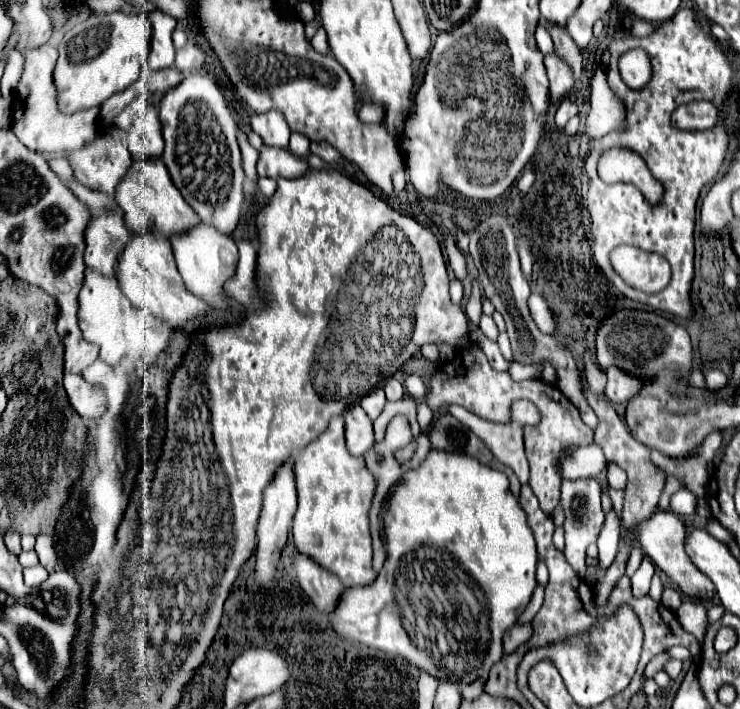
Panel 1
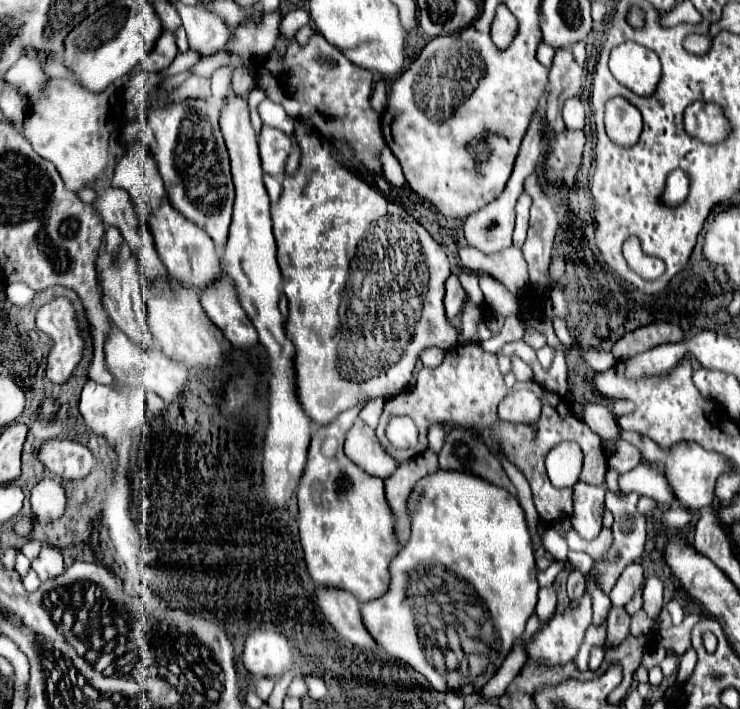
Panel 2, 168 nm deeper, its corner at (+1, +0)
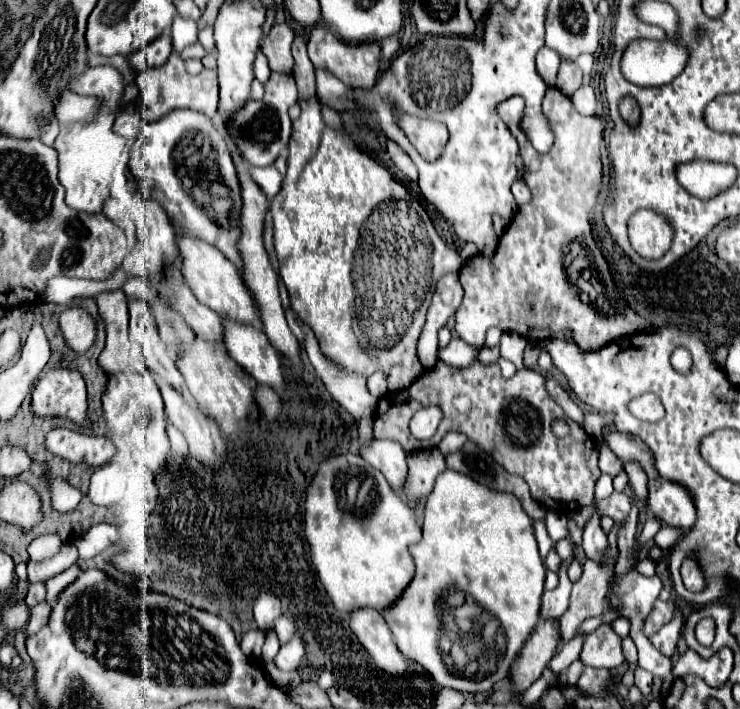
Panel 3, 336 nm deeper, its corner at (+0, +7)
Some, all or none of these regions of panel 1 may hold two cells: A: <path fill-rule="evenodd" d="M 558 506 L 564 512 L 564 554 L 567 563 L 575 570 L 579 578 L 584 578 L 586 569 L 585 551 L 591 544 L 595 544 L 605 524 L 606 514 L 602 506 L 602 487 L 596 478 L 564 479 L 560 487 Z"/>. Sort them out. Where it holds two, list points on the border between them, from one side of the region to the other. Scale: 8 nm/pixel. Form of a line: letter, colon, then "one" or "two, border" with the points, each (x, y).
A: one

